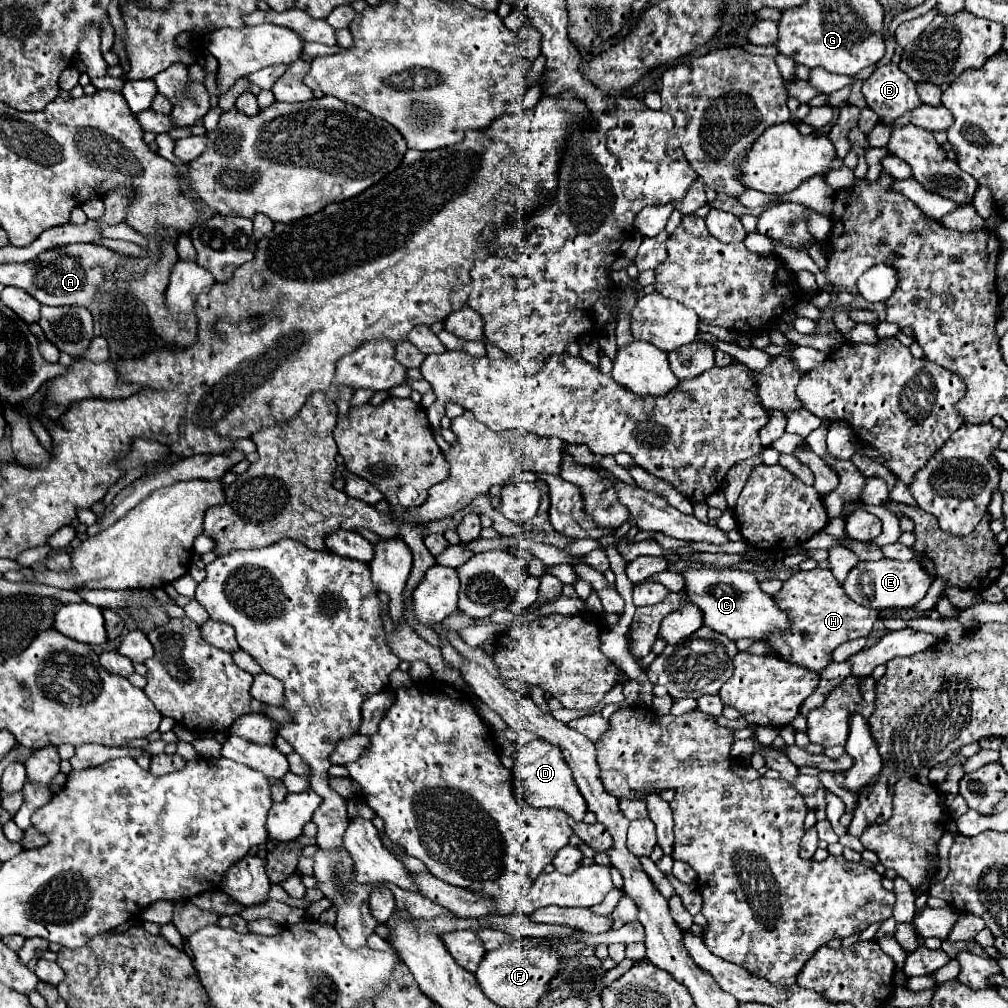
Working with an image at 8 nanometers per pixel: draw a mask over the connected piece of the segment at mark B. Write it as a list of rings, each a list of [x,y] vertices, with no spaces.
[[[897,64],[879,66],[863,82],[863,94],[869,108],[879,114],[883,124],[891,124],[895,118],[921,104],[913,80],[909,80],[909,76]]]

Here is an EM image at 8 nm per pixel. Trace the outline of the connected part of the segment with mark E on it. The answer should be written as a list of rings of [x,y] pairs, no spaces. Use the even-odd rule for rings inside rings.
[[[881,558],[875,562],[859,562],[853,570],[849,570],[847,580],[843,582],[843,588],[853,602],[861,606],[871,606],[875,610],[915,606],[927,594],[929,586],[931,578],[929,574],[925,574],[921,564],[917,564],[915,560],[899,562],[889,558]]]

